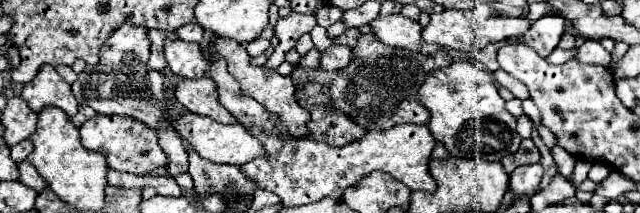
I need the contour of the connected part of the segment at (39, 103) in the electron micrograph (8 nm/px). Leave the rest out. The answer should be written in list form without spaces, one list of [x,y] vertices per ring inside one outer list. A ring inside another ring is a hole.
[[[45,64],[37,76],[23,86],[21,98],[27,100],[27,104],[39,114],[45,106],[57,106],[61,108],[67,116],[77,114],[77,100],[71,92],[71,86],[55,72],[53,66]]]

